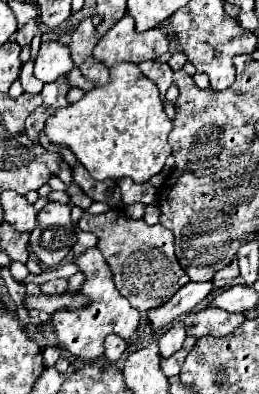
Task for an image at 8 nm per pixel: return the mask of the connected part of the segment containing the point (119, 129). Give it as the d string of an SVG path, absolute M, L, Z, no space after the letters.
M120 62L110 68L110 82L106 86L86 92L78 102L70 104L68 108L60 108L54 118L48 118L44 132L52 144L70 148L92 178L96 180L132 178L136 184L144 184L152 176L160 174L166 158L170 156L170 144L168 144L170 128L172 122L164 112L156 82L146 78L140 72L138 64Z

